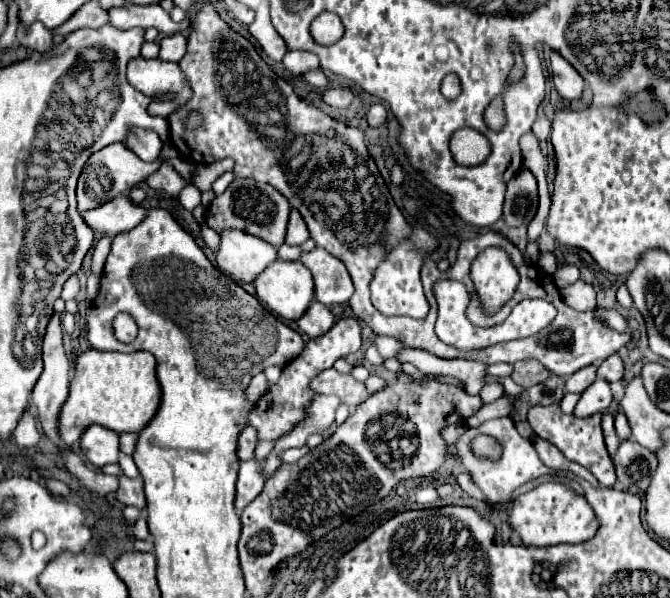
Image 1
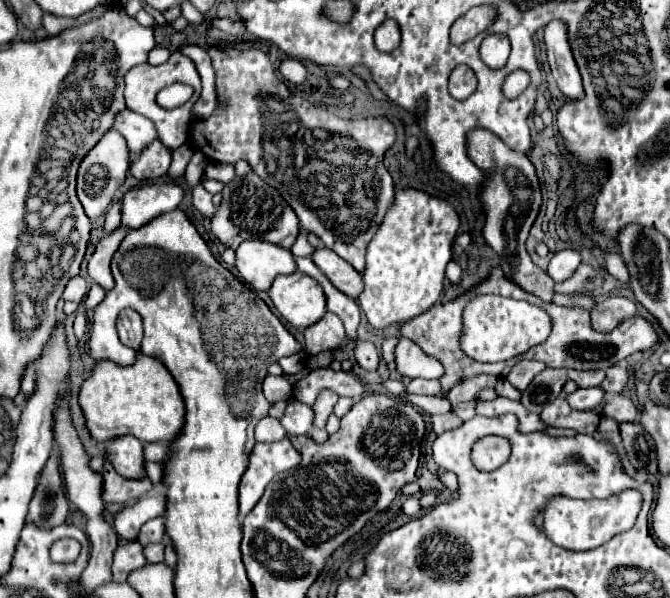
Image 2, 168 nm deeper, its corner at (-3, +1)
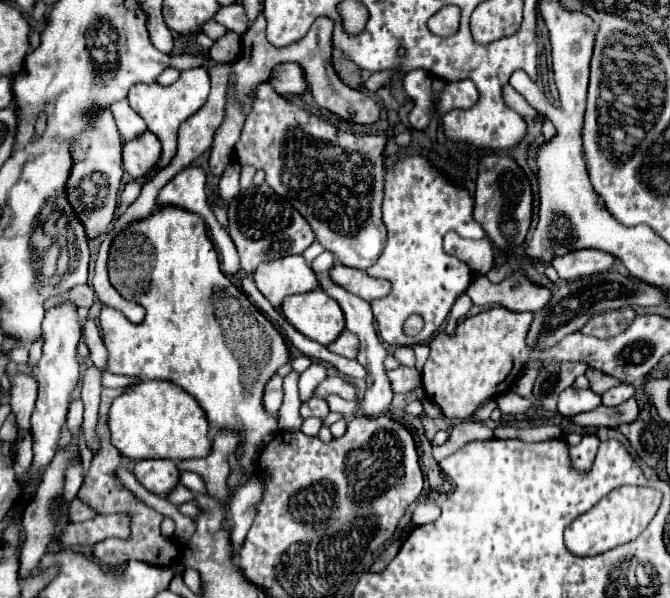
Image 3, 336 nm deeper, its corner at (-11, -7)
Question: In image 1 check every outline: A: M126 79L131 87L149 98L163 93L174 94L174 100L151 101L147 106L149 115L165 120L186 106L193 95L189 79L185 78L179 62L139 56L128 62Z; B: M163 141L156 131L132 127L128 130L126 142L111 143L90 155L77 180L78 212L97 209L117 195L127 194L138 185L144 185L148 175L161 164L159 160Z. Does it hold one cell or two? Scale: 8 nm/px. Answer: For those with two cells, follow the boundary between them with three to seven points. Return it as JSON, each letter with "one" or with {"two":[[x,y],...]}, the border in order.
{"A":"one","B":{"two":[[125,142],[143,160],[158,160]]}}

